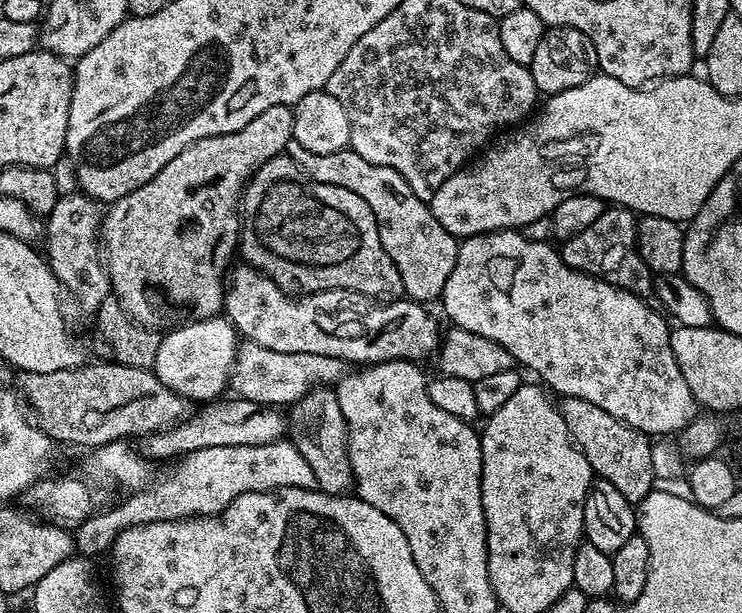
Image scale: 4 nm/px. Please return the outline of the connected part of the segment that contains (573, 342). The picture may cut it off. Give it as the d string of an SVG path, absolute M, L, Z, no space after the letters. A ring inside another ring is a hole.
M520 230L483 232L480 236L461 239L454 270L450 270L444 287L445 314L455 327L498 342L521 369L529 368L534 375L541 376L536 378L553 393L591 402L606 410L606 414L614 414L618 422L626 422L626 426L652 438L668 436L671 432L678 434L696 419L698 405L694 394L690 394L690 386L686 386L686 378L682 378L682 370L678 370L669 321L640 297L566 266L559 251L552 246L526 238Z

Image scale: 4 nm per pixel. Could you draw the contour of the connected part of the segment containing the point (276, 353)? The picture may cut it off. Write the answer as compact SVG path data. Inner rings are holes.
M244 342L236 349L230 388L242 400L269 406L291 406L310 390L339 384L345 374L345 361L326 354L282 354L282 350L266 350L266 346Z

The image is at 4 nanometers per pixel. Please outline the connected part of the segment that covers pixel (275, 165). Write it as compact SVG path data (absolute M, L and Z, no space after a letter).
M287 154L270 158L270 162L256 169L252 179L245 184L238 252L251 268L257 268L263 276L270 277L290 296L309 296L311 292L339 288L371 296L377 302L398 300L404 296L402 274L398 274L398 266L394 266L390 254L386 254L382 246L370 206L362 202L358 194L342 186L308 179Z

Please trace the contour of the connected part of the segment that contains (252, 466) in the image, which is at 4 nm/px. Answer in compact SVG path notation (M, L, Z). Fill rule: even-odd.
M287 439L260 446L210 446L210 450L194 450L188 456L181 456L173 464L176 465L161 480L153 479L147 486L133 491L129 495L132 497L122 501L117 508L97 511L75 529L74 544L79 555L95 558L99 552L107 553L118 534L135 524L185 520L191 516L219 516L234 498L247 492L265 492L271 488L316 488L310 462L306 462Z

